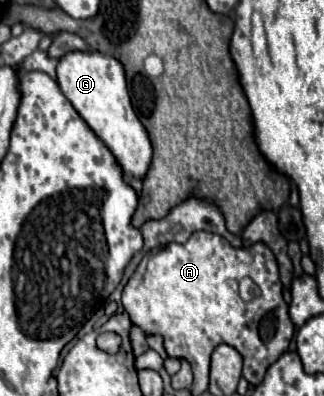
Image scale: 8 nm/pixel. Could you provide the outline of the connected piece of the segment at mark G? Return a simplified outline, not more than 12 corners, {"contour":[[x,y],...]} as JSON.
{"contour":[[97,51],[61,57],[57,81],[123,175],[143,179],[147,129],[123,65]]}

